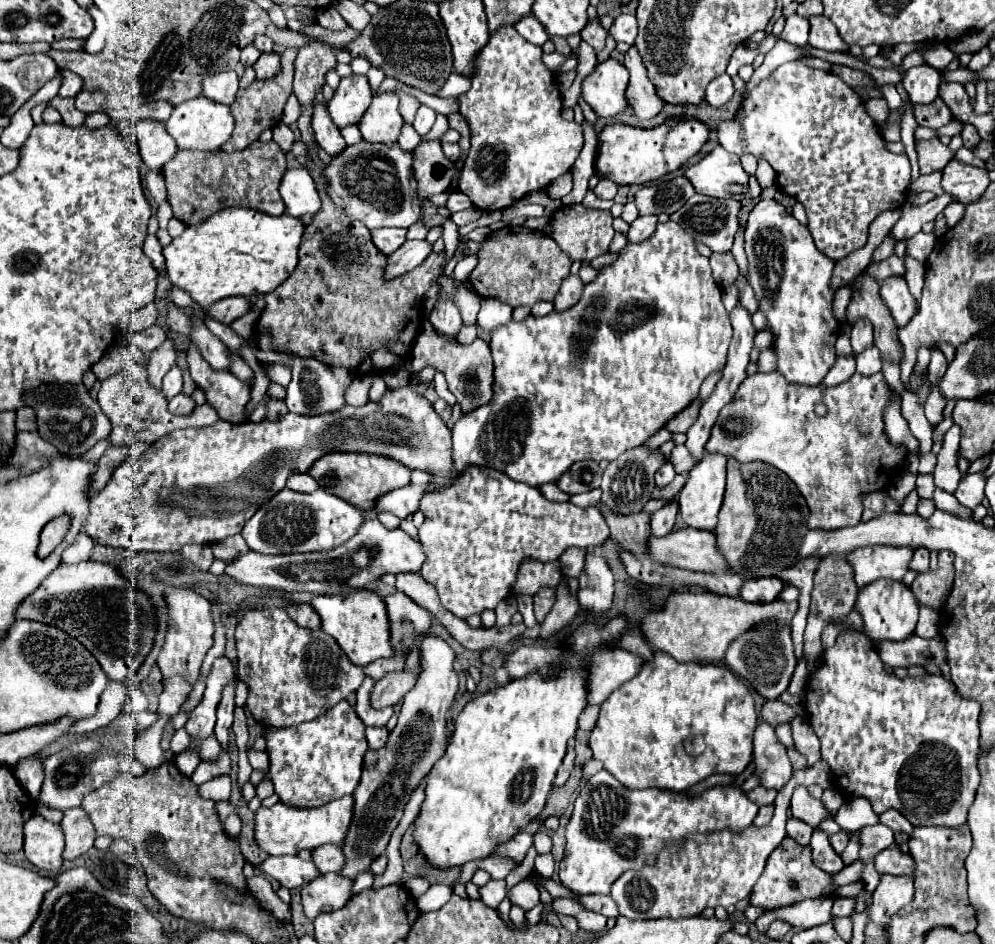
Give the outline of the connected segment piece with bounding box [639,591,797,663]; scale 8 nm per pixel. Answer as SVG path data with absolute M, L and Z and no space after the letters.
M685 591L685 593L671 593L663 609L647 613L639 621L639 627L653 653L663 651L681 663L689 663L689 661L717 663L723 659L727 645L735 637L747 633L747 629L751 629L755 621L761 621L763 617L779 617L779 621L791 621L795 609L797 609L797 601L793 603L773 601L767 605L749 605L739 597L727 597L709 591L707 593Z

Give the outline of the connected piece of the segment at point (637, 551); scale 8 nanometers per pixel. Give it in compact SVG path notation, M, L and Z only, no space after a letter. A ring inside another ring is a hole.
M599 505L609 529L611 529L611 541L619 543L625 551L633 555L643 555L647 551L647 543L651 537L651 527L649 527L649 513L633 513L627 517L619 517L611 513L605 505Z

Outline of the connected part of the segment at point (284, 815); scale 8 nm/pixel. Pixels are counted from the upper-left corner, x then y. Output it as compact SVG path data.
M353 797L331 801L331 805L323 805L319 809L291 809L283 803L275 803L269 809L259 807L259 811L255 811L255 841L267 855L297 855L301 849L311 851L325 843L341 845L351 821L351 809Z

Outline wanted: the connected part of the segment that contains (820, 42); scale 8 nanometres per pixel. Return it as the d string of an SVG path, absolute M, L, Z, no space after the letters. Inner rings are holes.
M811 17L811 33L809 33L809 45L815 49L823 51L839 51L839 53L849 53L849 45L839 37L835 25L827 21L827 17Z

